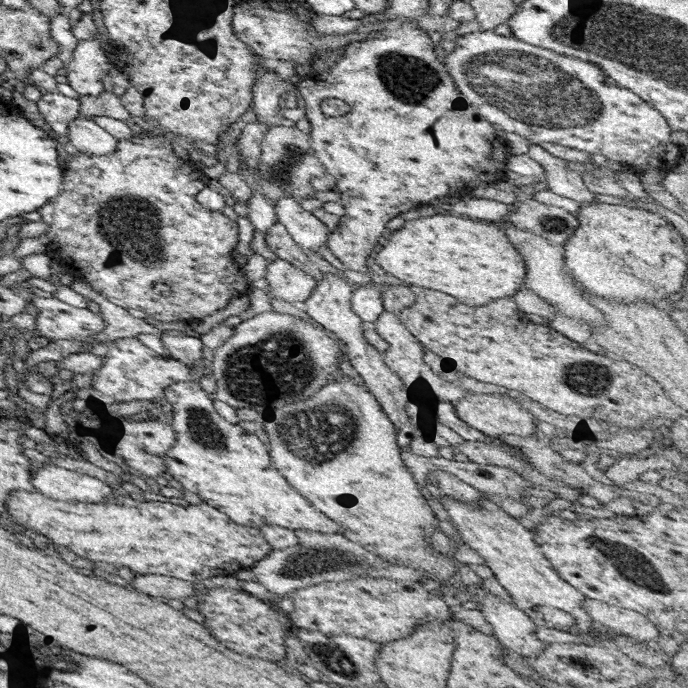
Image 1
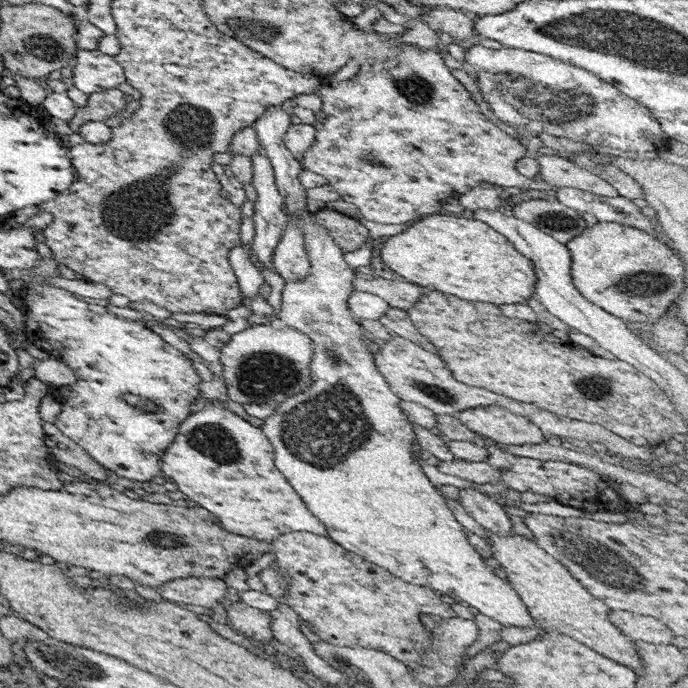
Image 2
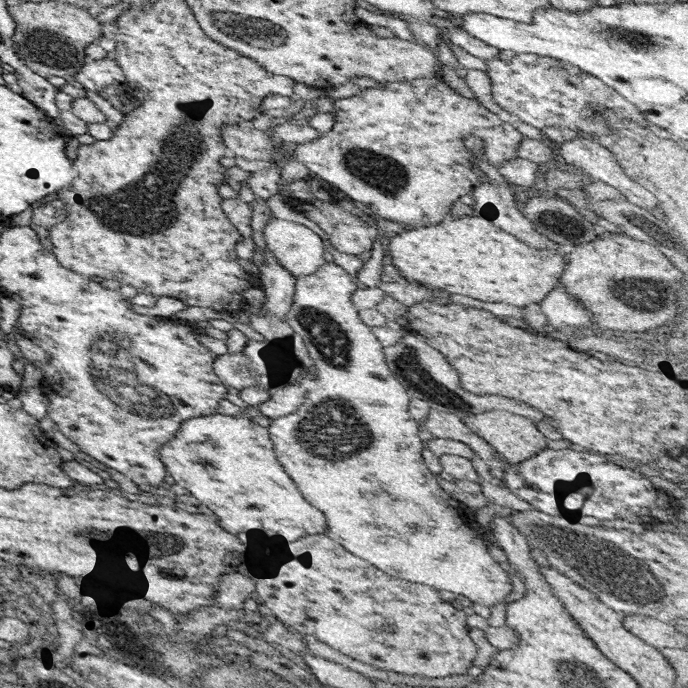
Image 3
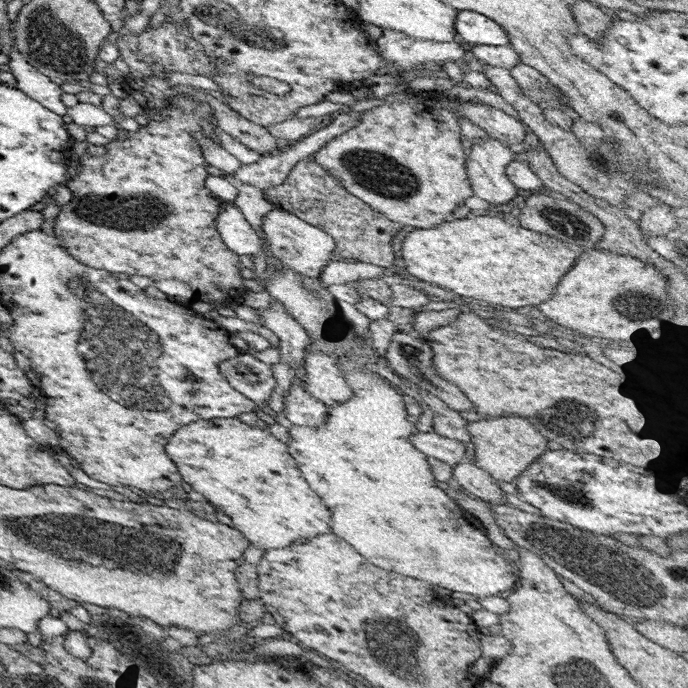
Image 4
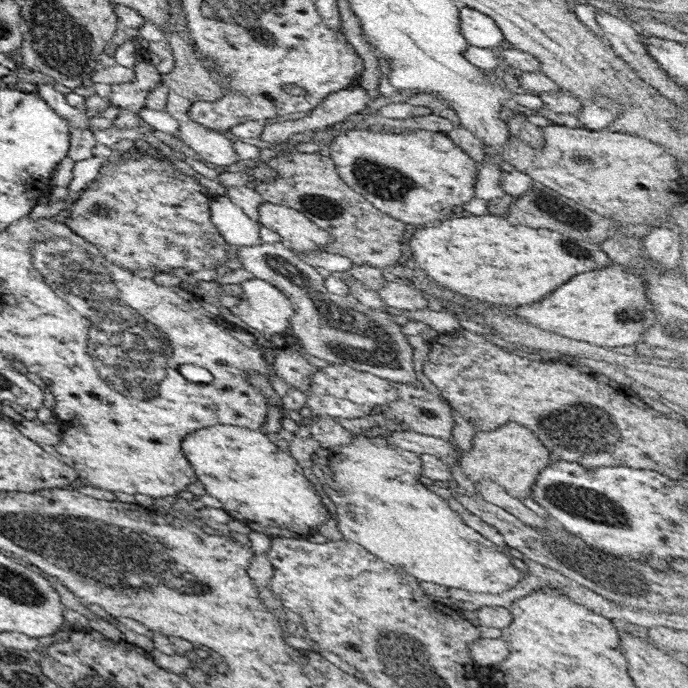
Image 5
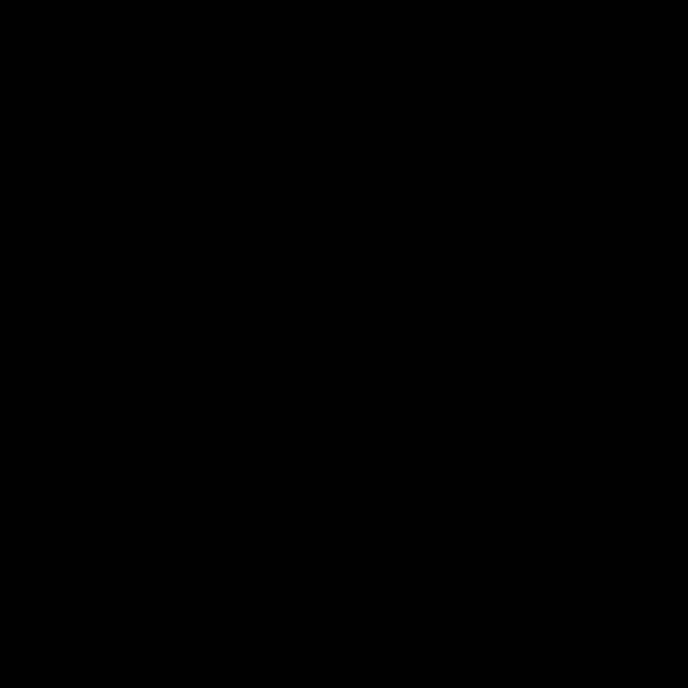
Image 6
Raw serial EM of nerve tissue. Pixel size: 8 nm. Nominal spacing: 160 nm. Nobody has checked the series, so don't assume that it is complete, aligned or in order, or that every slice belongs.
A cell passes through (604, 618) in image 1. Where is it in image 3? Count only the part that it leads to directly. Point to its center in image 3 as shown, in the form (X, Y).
(659, 635)

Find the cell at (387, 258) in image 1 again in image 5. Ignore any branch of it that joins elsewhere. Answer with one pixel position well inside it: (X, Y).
(484, 257)

